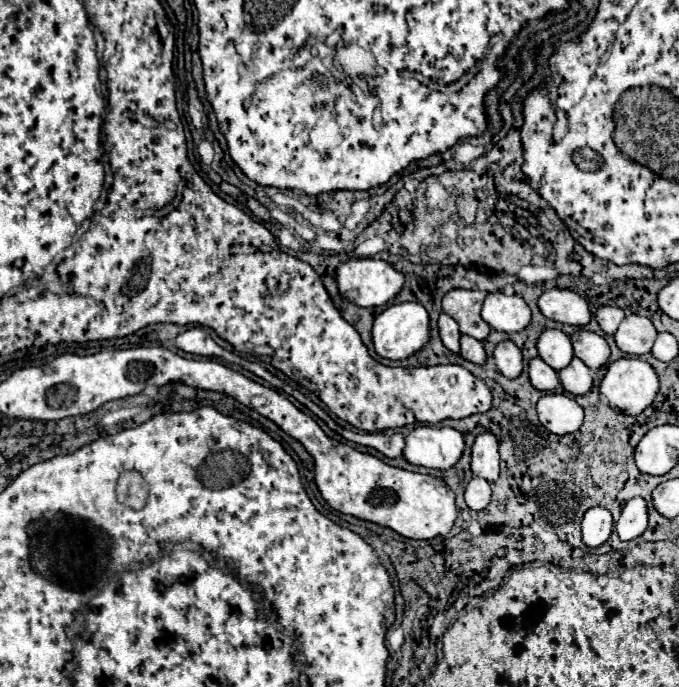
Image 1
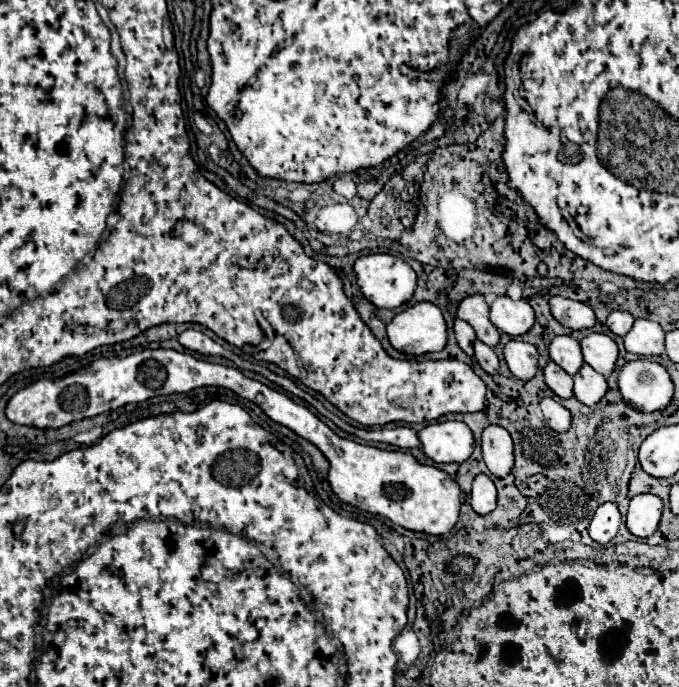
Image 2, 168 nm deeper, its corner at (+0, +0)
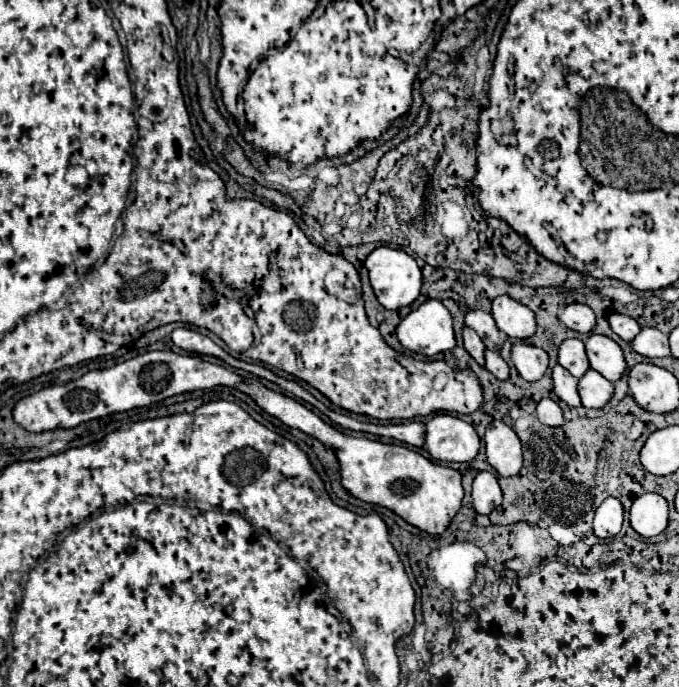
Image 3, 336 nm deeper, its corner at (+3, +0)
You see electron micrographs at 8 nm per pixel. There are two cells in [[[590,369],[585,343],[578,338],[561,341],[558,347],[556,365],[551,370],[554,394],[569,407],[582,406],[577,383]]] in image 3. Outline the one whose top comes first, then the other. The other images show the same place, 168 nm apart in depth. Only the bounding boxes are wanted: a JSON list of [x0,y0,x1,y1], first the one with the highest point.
[[556,337,590,378],[551,363,582,407]]

